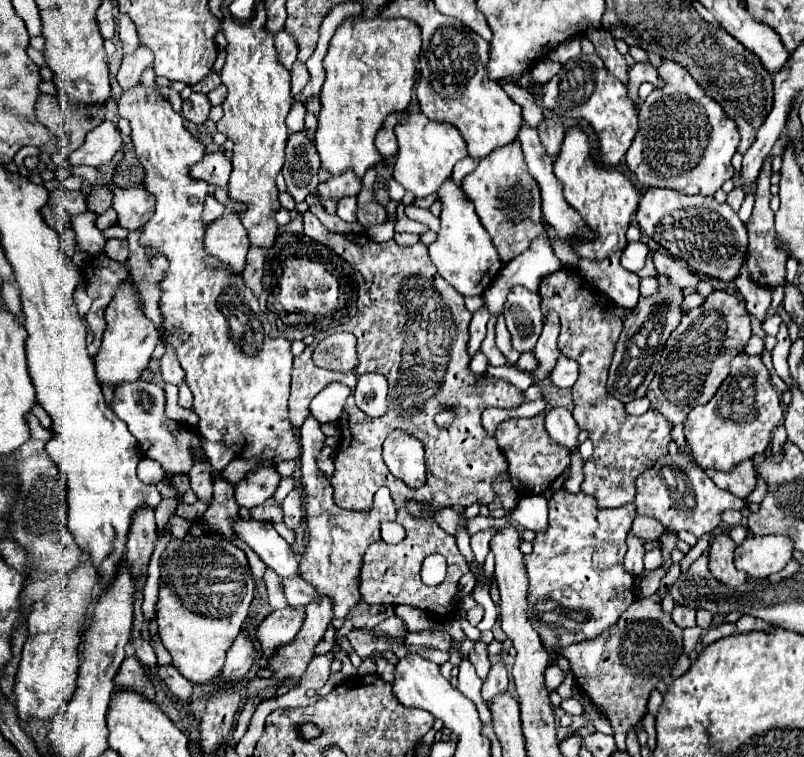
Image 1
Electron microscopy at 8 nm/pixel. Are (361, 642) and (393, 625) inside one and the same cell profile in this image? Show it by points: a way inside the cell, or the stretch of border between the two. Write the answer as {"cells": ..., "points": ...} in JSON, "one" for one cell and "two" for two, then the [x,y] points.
{"cells":"two","points":[[384,637],[376,636],[374,634],[374,627],[379,625],[381,621],[385,621],[387,617],[391,617],[391,615],[395,614]]}

